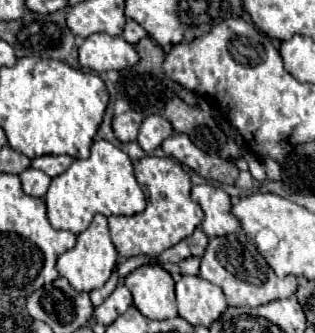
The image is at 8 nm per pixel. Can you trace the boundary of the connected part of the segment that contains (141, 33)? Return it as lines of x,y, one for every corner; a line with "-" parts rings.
128,19
126,21
126,27
124,27
124,33
122,33
122,37
128,41
128,43
132,43
132,45
136,45
142,37
146,37
148,33
146,33
146,29
142,29
136,21
132,21
132,19

